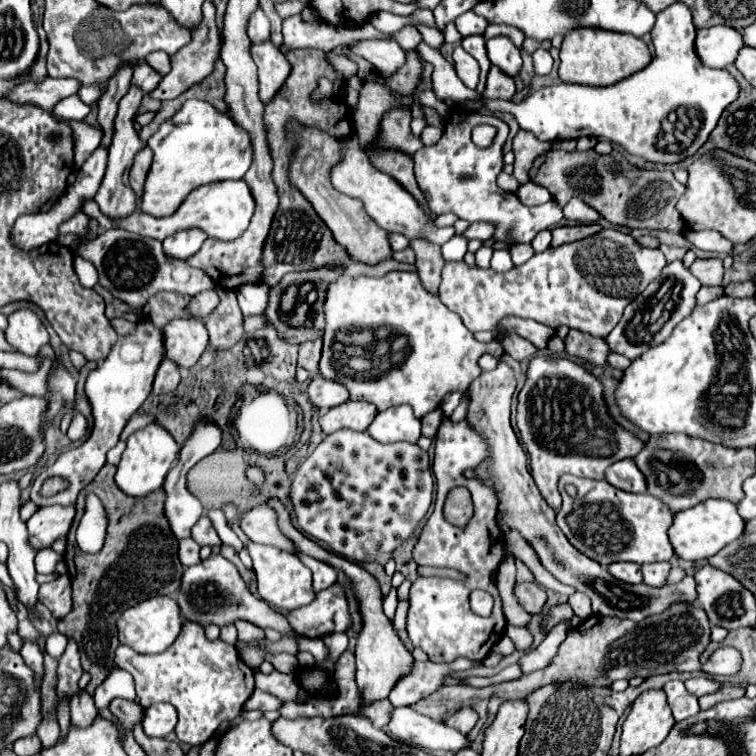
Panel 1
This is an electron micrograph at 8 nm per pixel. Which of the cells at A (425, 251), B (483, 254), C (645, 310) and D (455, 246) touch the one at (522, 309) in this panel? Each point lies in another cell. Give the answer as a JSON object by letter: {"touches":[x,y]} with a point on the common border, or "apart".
{"A":{"touches":[441,278]},"B":{"touches":[482,267]},"C":{"touches":[634,298]},"D":{"touches":[455,260]}}

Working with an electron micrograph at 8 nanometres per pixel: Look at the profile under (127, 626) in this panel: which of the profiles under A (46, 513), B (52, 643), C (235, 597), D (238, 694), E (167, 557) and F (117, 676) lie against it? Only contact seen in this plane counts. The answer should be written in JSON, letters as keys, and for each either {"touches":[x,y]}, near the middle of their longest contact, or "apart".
{"A":"apart","B":"apart","C":{"touches":[179,608]},"D":{"touches":[136,650]},"E":{"touches":[133,605]},"F":"apart"}

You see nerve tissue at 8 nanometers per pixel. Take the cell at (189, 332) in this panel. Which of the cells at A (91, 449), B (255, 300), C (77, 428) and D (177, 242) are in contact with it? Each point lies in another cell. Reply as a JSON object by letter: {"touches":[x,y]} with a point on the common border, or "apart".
{"A":{"touches":[163,342]},"B":"apart","C":"apart","D":"apart"}

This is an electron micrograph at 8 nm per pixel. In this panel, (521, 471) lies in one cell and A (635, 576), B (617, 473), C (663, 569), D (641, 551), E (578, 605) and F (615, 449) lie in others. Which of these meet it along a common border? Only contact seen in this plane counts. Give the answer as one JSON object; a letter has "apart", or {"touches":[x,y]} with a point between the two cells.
{"A":{"touches":[621,579]},"B":"apart","C":{"touches":[653,586]},"D":{"touches":[574,546]},"E":{"touches":[588,597]},"F":{"touches":[529,469]}}

